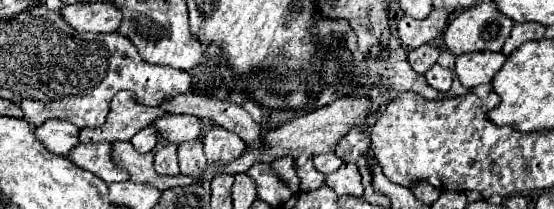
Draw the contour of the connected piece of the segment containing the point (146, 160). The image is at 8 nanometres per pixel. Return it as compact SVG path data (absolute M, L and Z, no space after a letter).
M112 143L112 157L120 167L124 167L130 173L130 181L134 183L146 183L150 187L156 187L160 191L166 191L170 187L178 185L194 185L196 177L188 177L184 173L178 173L176 177L164 177L154 171L153 153L138 153L130 143Z

